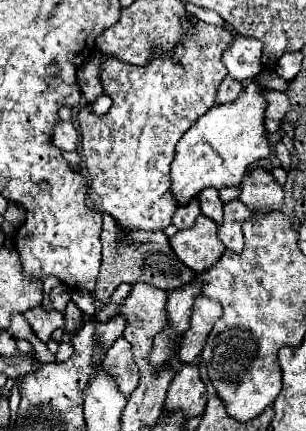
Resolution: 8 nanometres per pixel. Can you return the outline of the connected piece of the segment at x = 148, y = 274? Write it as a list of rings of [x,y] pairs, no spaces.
[[[102,215],[104,227],[100,233],[102,239],[102,267],[98,275],[98,283],[94,289],[94,297],[102,303],[108,303],[112,293],[120,283],[150,283],[164,291],[174,291],[178,287],[188,285],[196,279],[196,273],[188,269],[172,251],[168,237],[164,231],[128,231],[122,233],[118,221],[112,215]]]

